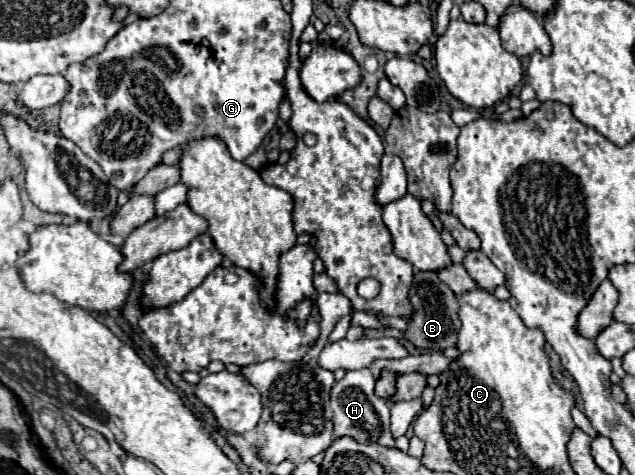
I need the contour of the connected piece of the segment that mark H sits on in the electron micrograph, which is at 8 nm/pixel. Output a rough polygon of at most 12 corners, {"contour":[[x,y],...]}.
{"contour":[[368,368],[332,386],[336,436],[394,446]]}

